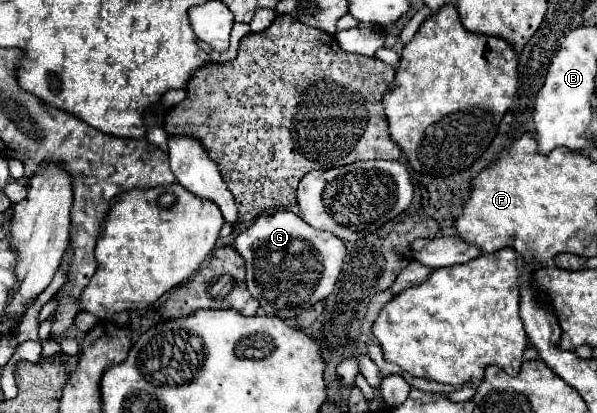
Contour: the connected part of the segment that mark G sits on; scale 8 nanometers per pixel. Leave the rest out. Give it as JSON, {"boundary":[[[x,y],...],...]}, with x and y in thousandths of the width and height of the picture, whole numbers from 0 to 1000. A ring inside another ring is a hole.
{"boundary":[[[489,511],[432,525],[395,574],[392,603],[412,632],[412,690],[419,714],[436,734],[446,763],[469,772],[499,768],[526,734],[546,724],[559,700],[580,622],[580,598],[563,569],[523,554]],[[476,637],[482,637],[482,651],[476,651]]]}

